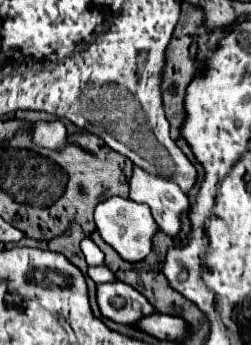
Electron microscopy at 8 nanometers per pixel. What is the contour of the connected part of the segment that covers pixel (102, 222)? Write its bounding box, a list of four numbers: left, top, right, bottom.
[95,197,159,263]

